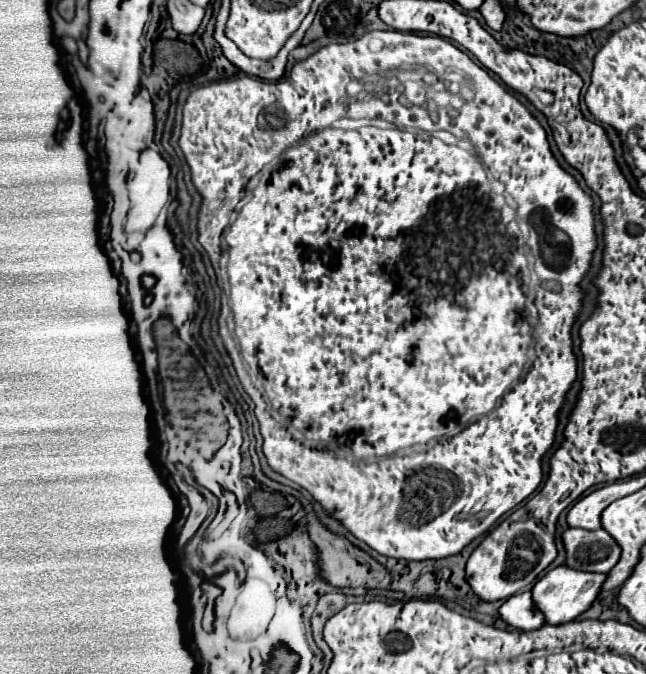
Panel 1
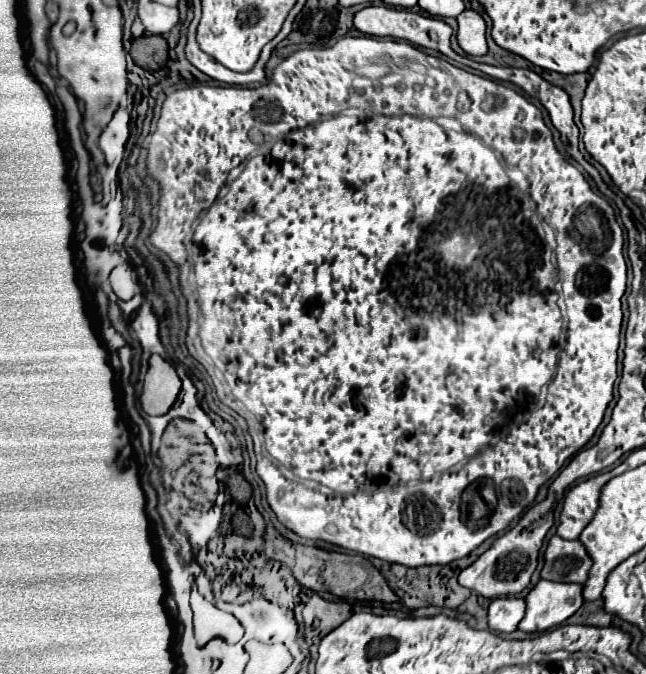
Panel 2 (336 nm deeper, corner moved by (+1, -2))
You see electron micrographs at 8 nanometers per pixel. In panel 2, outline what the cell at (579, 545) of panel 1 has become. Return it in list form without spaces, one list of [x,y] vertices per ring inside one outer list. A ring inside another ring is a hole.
[[[553,536],[543,554],[541,578],[553,582],[585,584],[591,568],[589,554],[579,540],[563,540]]]

